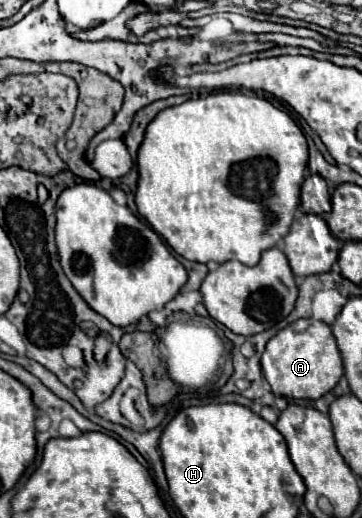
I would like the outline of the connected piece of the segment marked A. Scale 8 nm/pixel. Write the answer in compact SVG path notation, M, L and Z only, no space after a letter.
M299 318L279 330L265 346L261 368L273 394L307 400L321 398L343 376L343 362L331 326L313 318Z

